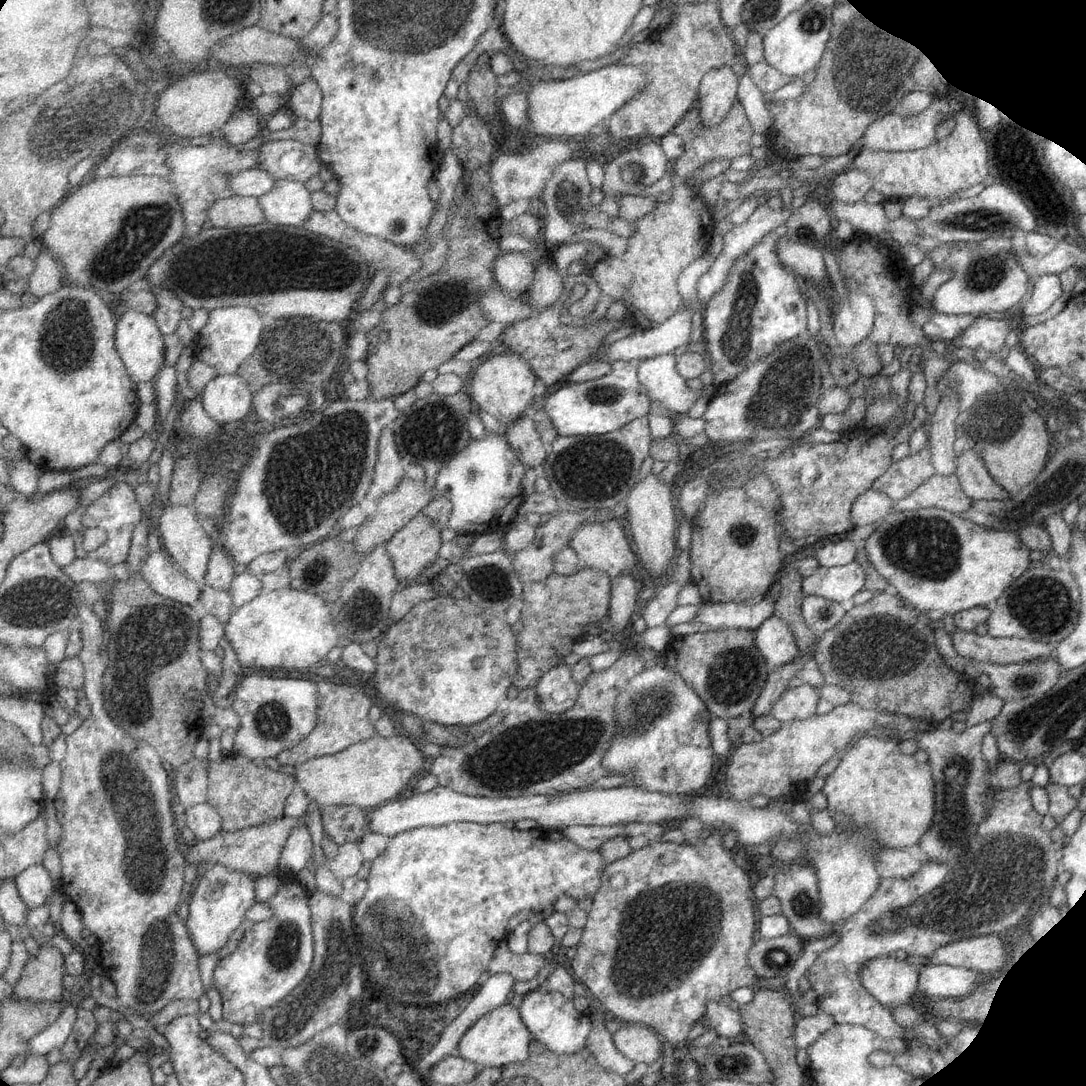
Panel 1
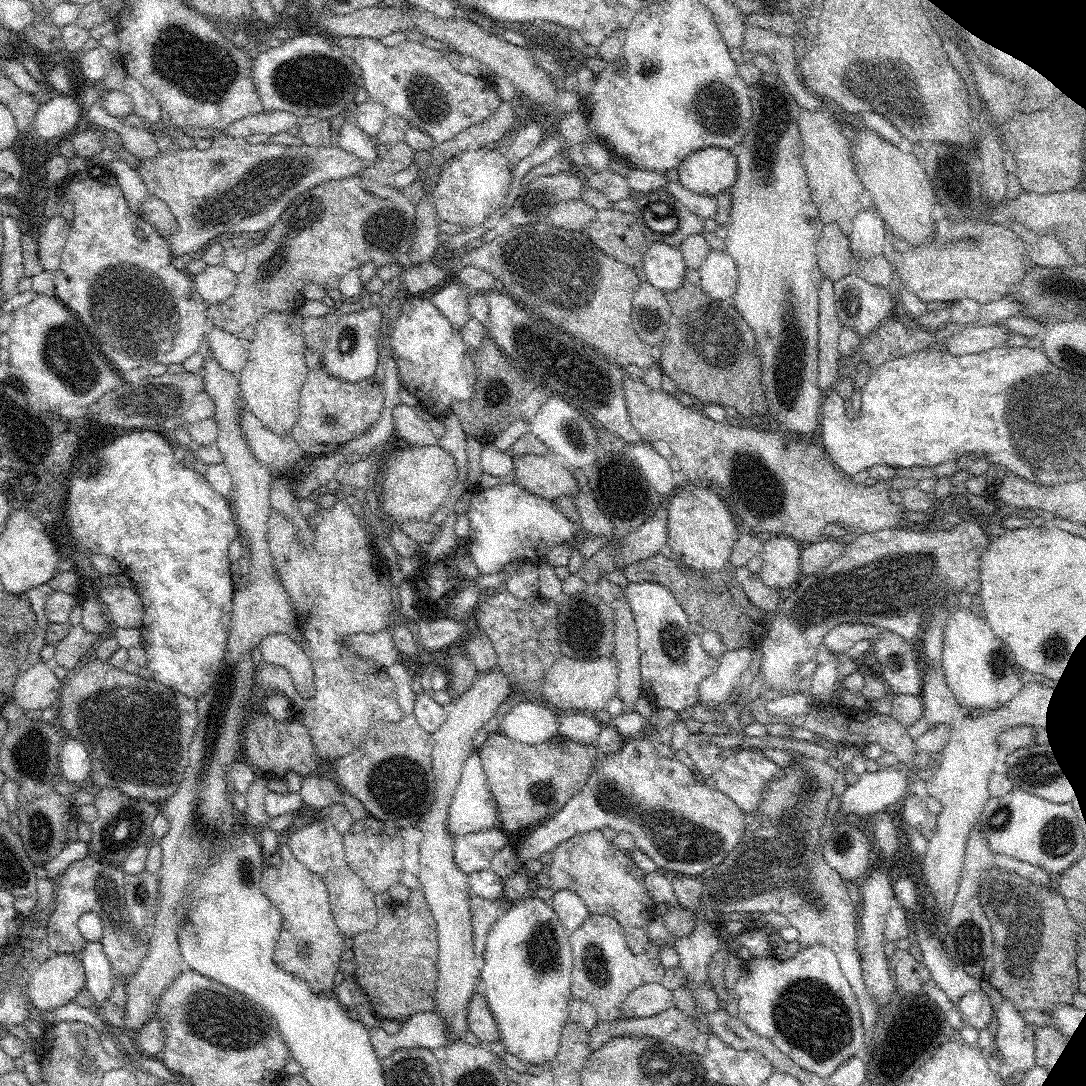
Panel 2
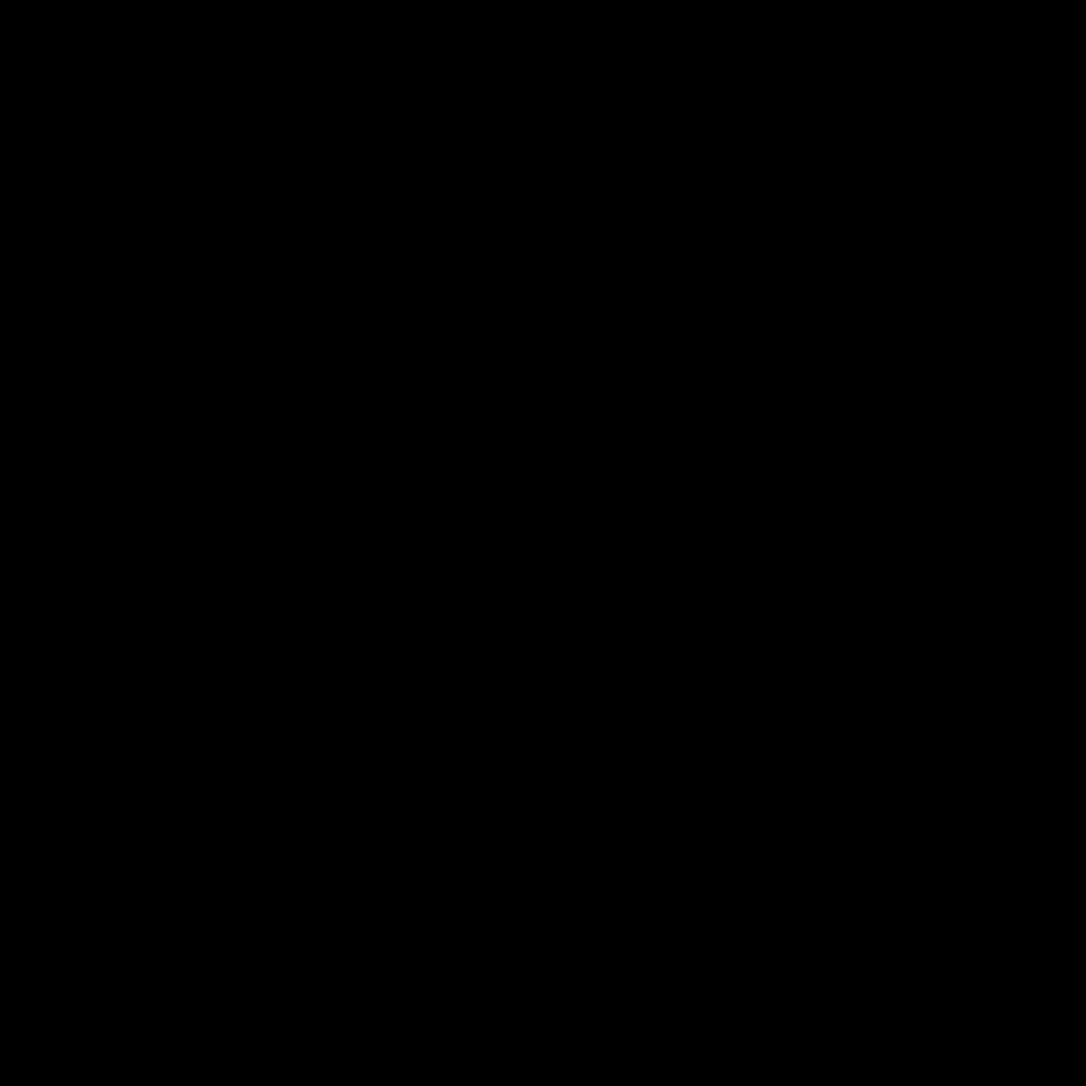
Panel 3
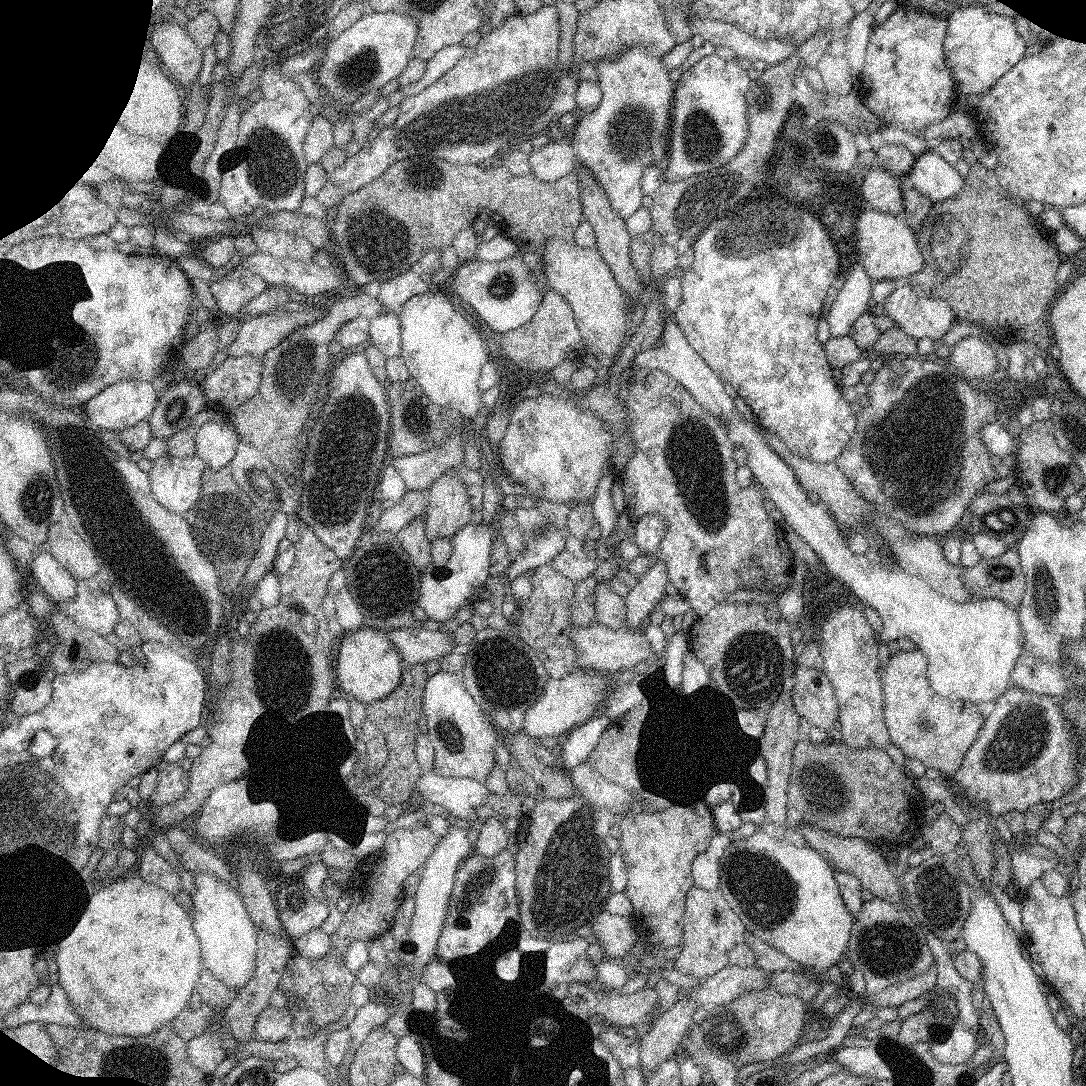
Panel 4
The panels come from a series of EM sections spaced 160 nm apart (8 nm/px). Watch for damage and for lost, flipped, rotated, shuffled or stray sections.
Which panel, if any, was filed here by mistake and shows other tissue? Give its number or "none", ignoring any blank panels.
none

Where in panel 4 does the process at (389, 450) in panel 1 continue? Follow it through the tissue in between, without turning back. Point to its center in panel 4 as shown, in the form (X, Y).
(394, 517)

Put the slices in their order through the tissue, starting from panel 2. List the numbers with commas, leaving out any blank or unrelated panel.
2, 4, 1

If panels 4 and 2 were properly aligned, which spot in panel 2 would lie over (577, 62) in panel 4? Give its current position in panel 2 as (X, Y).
(133, 217)

